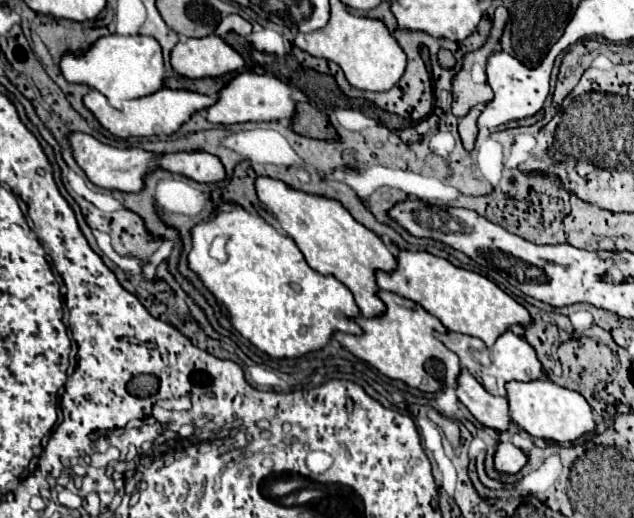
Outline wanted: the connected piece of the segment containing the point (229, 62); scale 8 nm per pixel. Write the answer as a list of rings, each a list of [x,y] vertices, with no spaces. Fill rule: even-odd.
[[[216,35],[200,39],[180,39],[170,51],[170,65],[176,73],[200,79],[240,71],[244,59]]]

